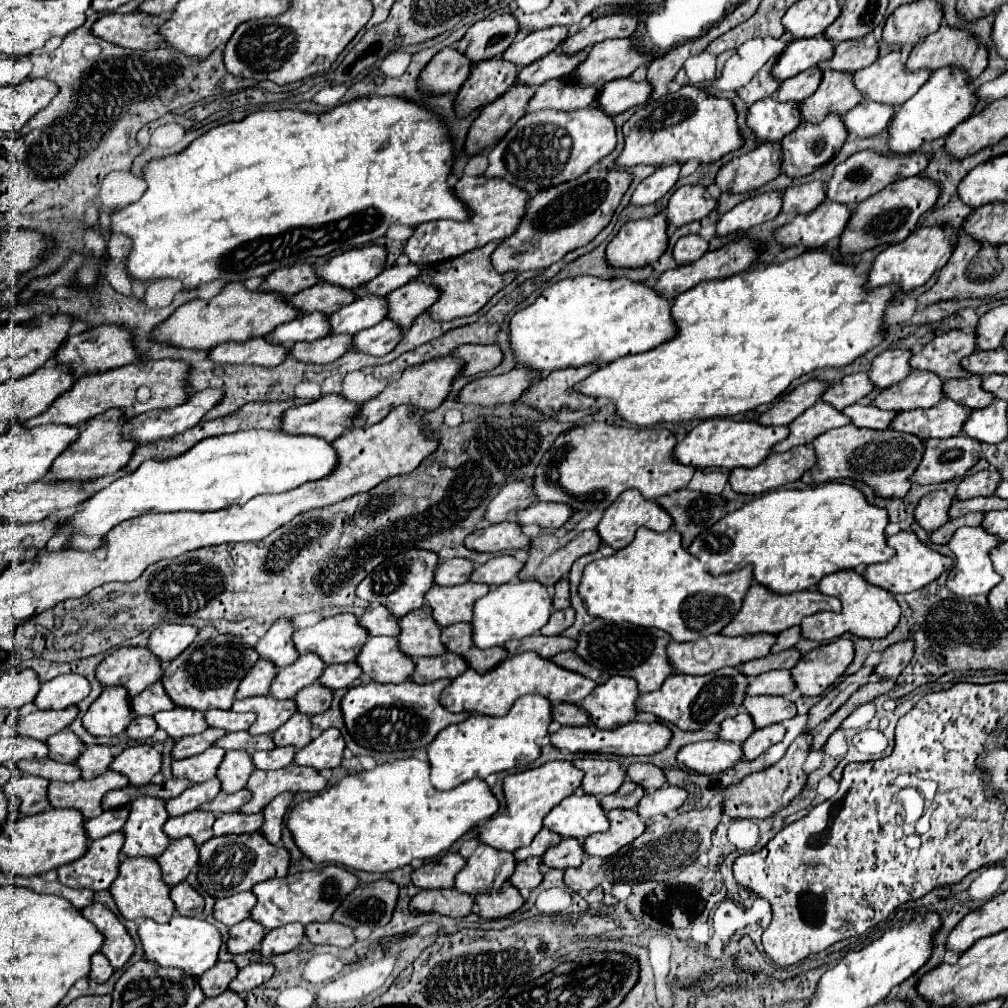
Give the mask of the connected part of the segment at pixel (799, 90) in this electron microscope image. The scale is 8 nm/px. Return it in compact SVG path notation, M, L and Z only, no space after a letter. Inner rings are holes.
M808 68L806 72L800 72L798 76L780 82L776 90L776 100L778 102L806 100L806 96L812 96L816 92L820 78L822 78L822 72L818 68Z

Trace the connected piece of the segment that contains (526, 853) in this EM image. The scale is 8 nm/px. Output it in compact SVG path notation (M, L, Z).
M542 828L538 834L536 834L536 838L532 840L532 844L530 846L524 846L524 848L518 848L516 852L514 852L514 856L516 856L516 860L520 862L520 860L526 860L526 858L530 858L530 856L542 856L548 848L552 848L552 846L556 846L556 844L560 844L562 842L562 836L558 836L556 832L552 832L552 830L548 830L548 828Z

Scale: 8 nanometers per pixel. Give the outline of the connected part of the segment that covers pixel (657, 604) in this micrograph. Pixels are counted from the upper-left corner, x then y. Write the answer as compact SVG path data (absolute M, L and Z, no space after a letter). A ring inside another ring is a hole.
M642 526L632 544L586 566L578 592L590 616L662 628L672 640L690 642L716 634L730 624L742 608L742 600L752 580L750 566L712 576L706 564L682 546L682 536L674 528L654 532Z

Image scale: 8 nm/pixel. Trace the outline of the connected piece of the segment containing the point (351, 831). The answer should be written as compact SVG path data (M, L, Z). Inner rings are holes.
M418 758L394 760L370 772L358 772L304 800L288 814L288 828L314 864L342 864L366 872L390 872L414 858L434 858L462 838L480 820L492 818L500 802L482 778L452 790L436 790L430 782L430 762Z

